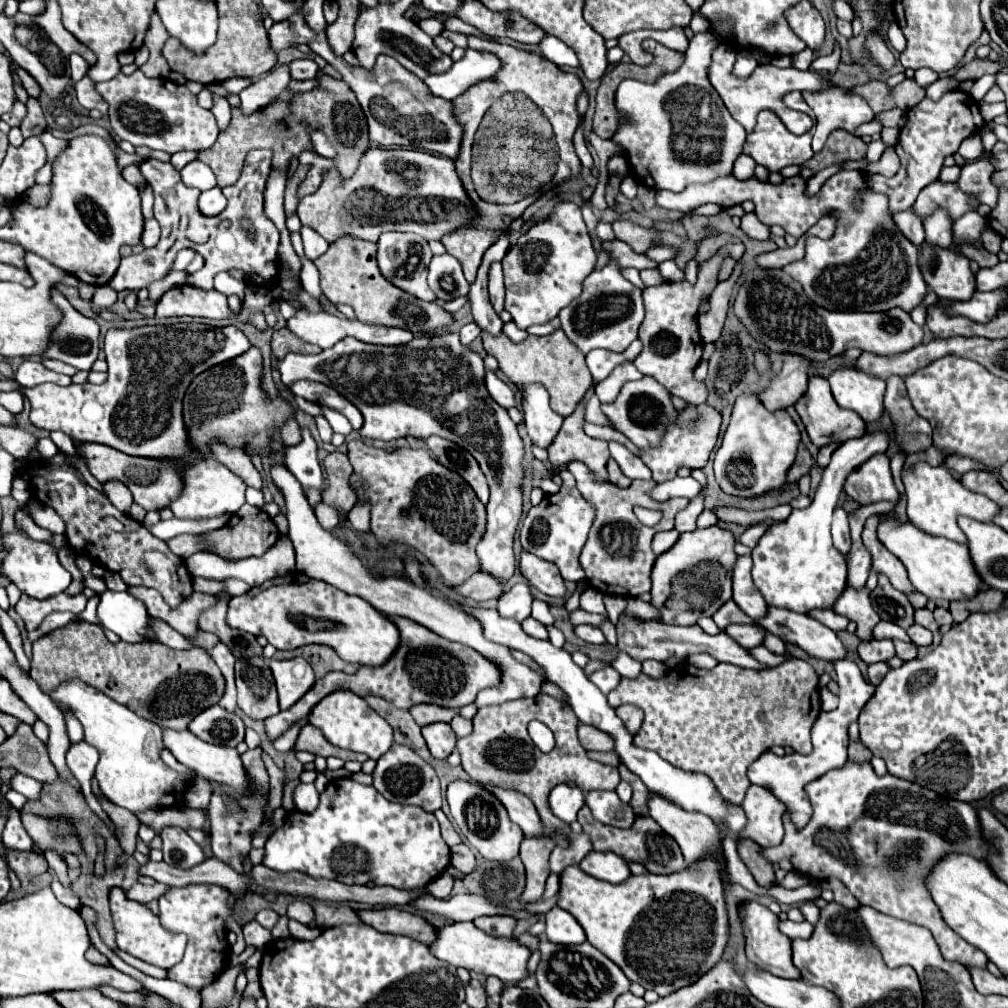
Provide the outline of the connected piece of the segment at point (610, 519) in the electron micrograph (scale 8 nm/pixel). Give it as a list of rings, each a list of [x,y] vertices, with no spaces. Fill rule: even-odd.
[[[573,462],[569,464],[569,472],[577,480],[577,490],[585,500],[595,508],[595,520],[589,532],[589,538],[583,546],[583,570],[587,584],[597,588],[603,594],[623,594],[623,596],[639,596],[651,590],[651,568],[655,564],[655,554],[651,550],[651,540],[657,532],[673,530],[675,514],[683,510],[689,500],[687,498],[671,498],[667,502],[655,502],[649,498],[653,480],[633,480],[629,488],[617,488],[611,482],[597,482],[585,468],[585,464]],[[635,506],[659,510],[663,516],[659,524],[645,526],[633,514]]]

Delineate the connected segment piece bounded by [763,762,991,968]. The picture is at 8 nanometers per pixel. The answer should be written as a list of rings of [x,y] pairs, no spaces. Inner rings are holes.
[[[849,762],[809,782],[805,792],[813,806],[813,818],[803,830],[797,830],[783,816],[783,844],[763,850],[773,864],[789,858],[795,870],[811,878],[839,878],[861,904],[929,928],[945,960],[985,968],[985,954],[947,928],[925,890],[925,876],[941,856],[957,852],[983,858],[991,852],[981,838],[979,818],[971,804],[943,800],[935,792],[893,774],[877,776],[871,764]]]

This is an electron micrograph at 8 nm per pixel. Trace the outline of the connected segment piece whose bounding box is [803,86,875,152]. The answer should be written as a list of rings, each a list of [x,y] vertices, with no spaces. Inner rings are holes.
[[[829,86],[829,88],[819,90],[819,92],[803,92],[803,98],[805,98],[805,102],[809,104],[809,108],[811,108],[815,114],[816,122],[813,136],[813,150],[815,150],[815,152],[819,152],[819,150],[823,148],[827,136],[829,136],[833,130],[853,132],[859,124],[871,122],[873,116],[875,116],[863,96],[853,94],[853,92],[847,92],[847,90],[841,88],[841,86]]]

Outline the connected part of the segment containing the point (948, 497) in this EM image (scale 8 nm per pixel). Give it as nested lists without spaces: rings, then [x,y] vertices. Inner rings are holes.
[[[917,462],[901,470],[901,480],[905,484],[909,520],[917,528],[933,536],[943,536],[959,544],[967,544],[965,534],[957,526],[957,516],[969,516],[981,522],[991,522],[993,516],[999,512],[999,506],[993,504],[993,500],[989,500],[983,494],[967,490],[945,466],[929,466],[927,462]]]

